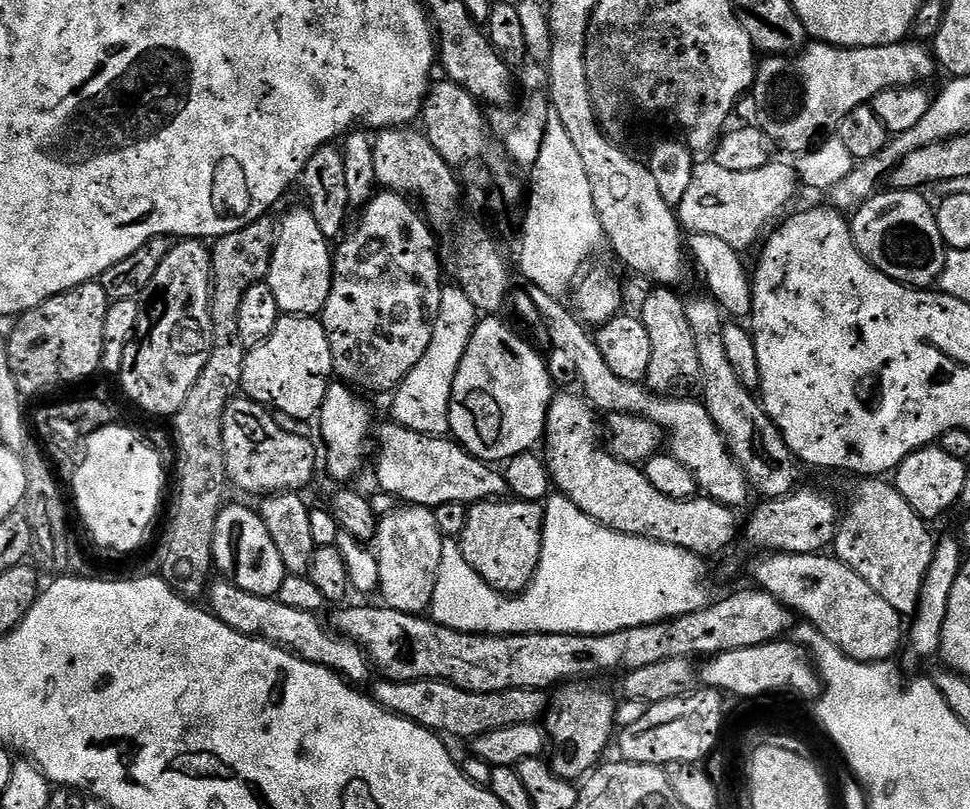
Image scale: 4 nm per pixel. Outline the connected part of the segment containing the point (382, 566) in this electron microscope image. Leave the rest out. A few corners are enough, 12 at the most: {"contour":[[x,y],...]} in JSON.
{"contour":[[431,508],[379,517],[387,607],[429,611],[445,539]]}

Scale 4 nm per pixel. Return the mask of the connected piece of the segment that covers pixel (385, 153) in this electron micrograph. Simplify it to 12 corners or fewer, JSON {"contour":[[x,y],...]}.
{"contour":[[412,126],[371,143],[376,183],[437,233],[460,216],[462,182]]}

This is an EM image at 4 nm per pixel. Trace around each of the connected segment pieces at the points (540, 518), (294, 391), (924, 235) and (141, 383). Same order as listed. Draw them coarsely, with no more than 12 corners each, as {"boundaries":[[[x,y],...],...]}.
{"boundaries":[[[539,503],[471,505],[458,543],[501,594],[519,594],[542,552]],[[284,314],[245,351],[240,386],[308,422],[333,380],[315,316]],[[920,190],[877,191],[851,217],[856,249],[931,289],[949,254]],[[173,243],[118,373],[171,418],[212,353],[212,254]]]}

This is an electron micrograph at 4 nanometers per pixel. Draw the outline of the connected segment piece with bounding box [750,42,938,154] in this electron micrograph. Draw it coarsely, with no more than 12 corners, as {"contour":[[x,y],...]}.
{"contour":[[923,43],[764,56],[755,127],[779,151],[938,72]]}

